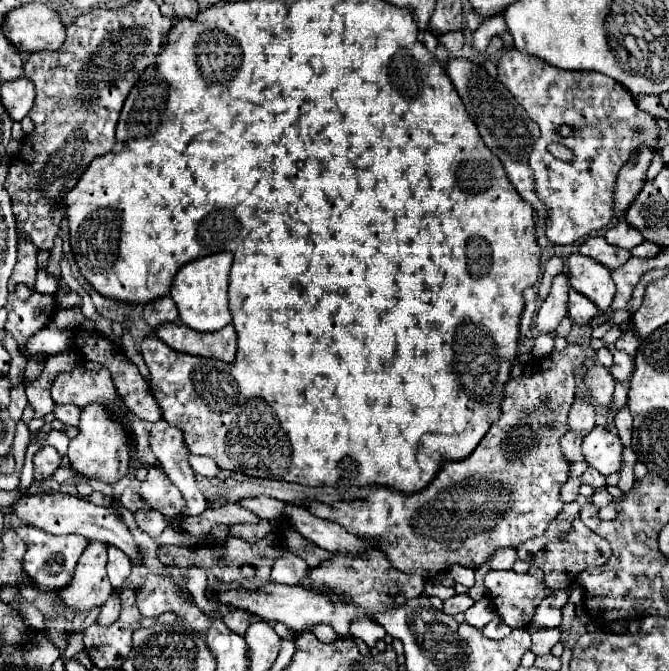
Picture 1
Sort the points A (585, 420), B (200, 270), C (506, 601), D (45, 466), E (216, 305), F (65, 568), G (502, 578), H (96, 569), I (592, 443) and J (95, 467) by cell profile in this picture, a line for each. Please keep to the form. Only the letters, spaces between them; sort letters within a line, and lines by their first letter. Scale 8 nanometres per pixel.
A
B E
C G
D
F
H
I
J

